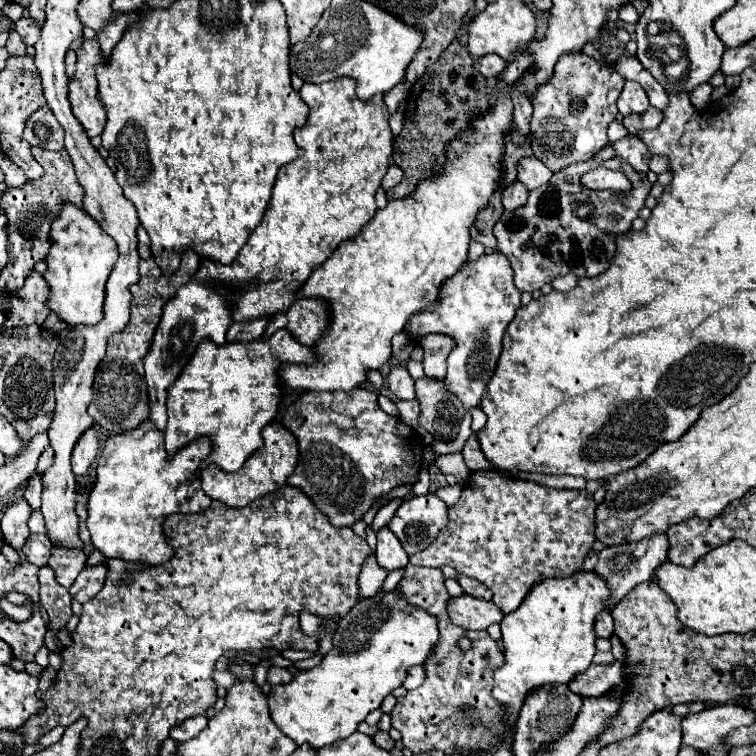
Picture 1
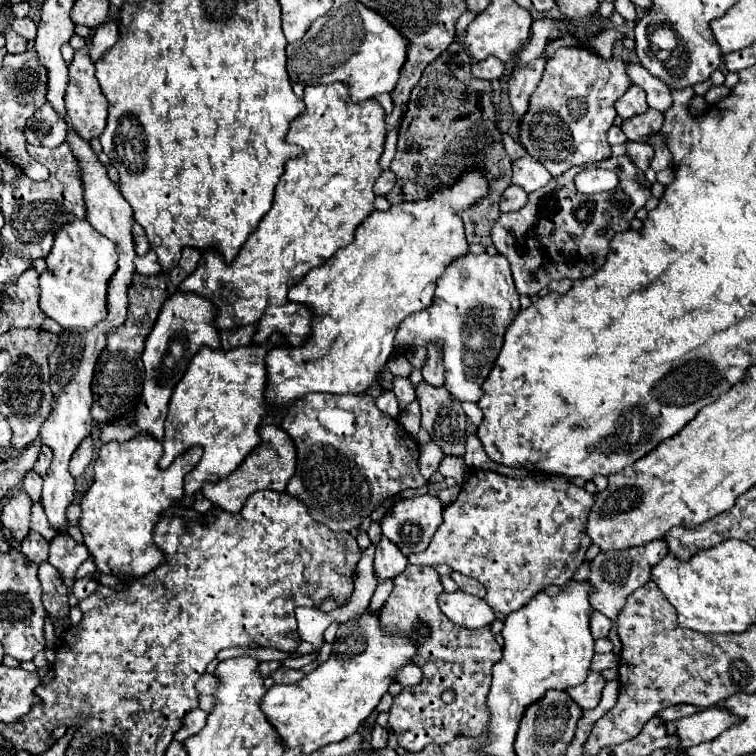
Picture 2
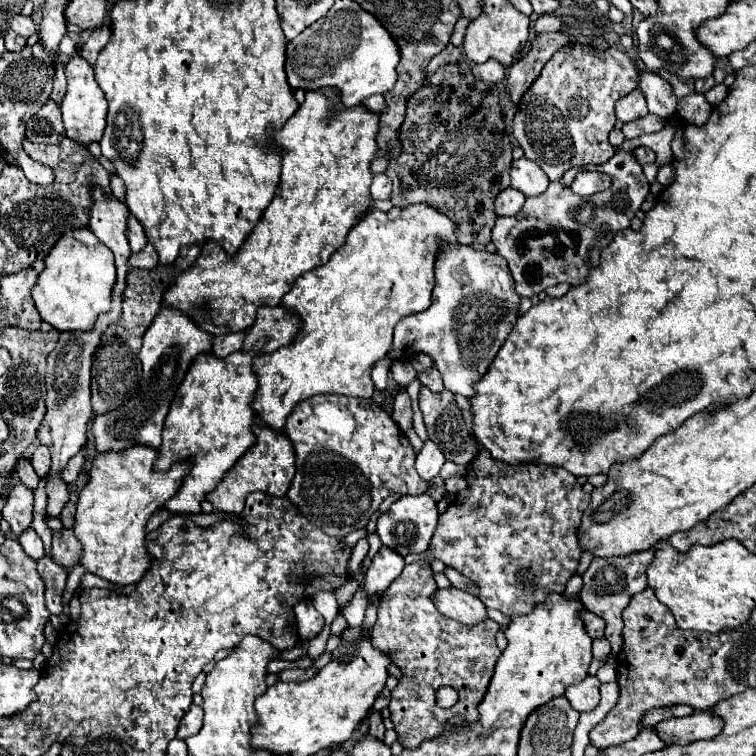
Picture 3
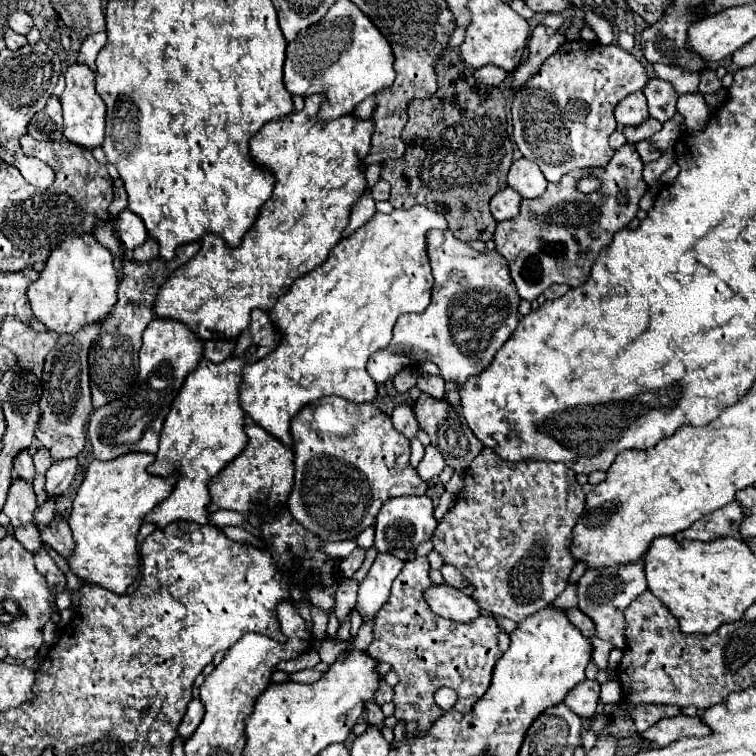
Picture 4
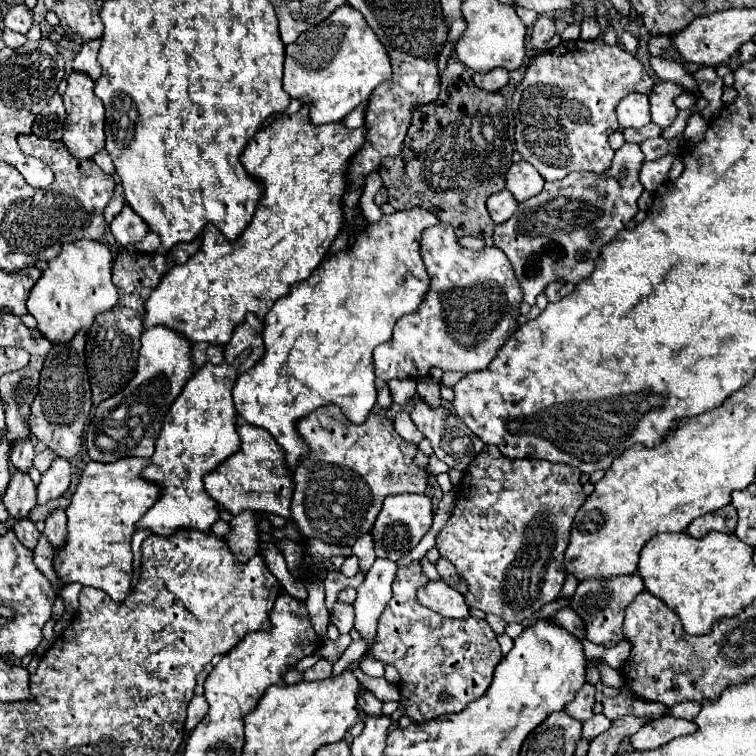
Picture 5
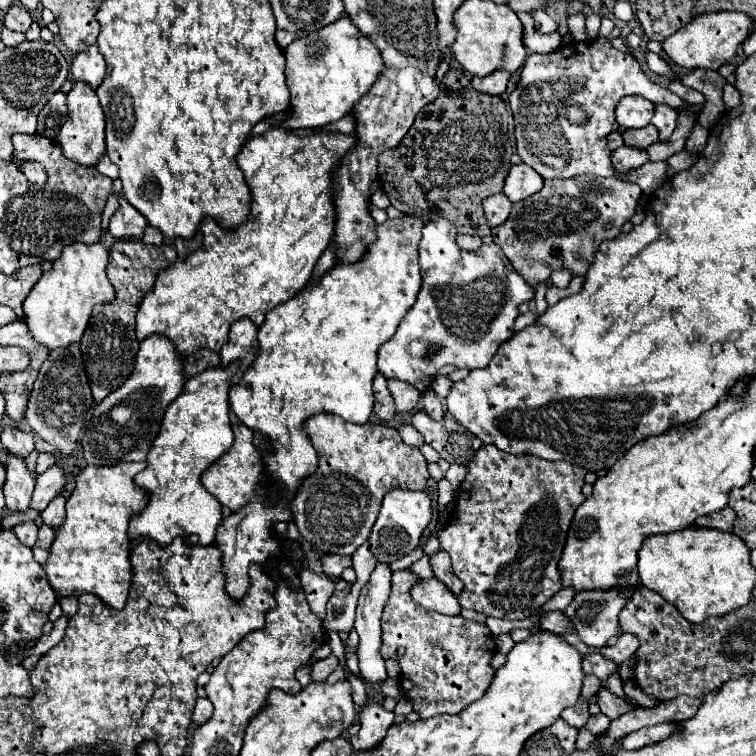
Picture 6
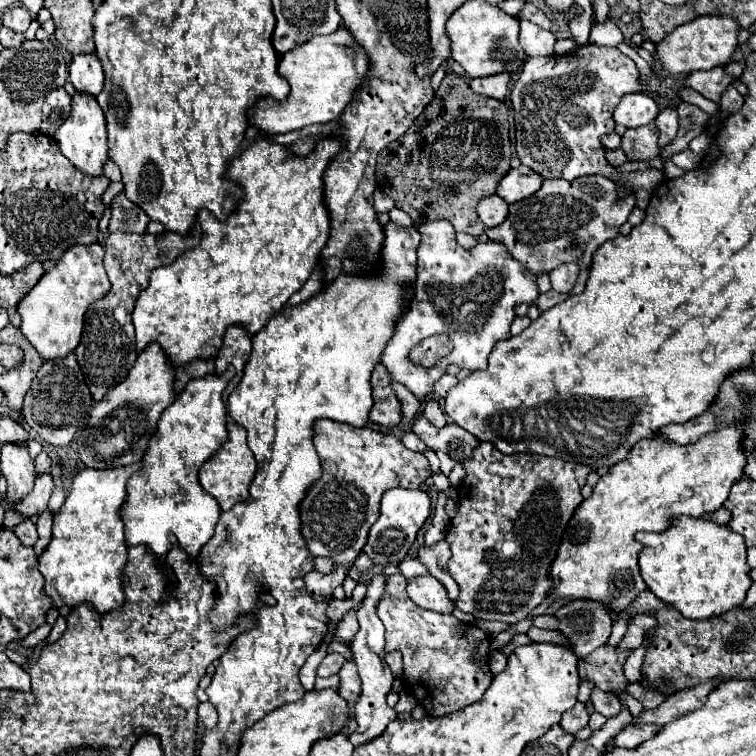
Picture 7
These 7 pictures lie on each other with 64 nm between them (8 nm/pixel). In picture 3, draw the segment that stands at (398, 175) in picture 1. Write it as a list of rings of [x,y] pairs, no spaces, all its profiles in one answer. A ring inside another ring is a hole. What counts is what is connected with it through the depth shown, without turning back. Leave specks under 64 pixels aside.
[[[376,174],[374,182],[370,186],[370,194],[374,200],[388,200],[390,198],[390,190],[392,190],[392,182],[388,180],[388,176],[384,174]]]

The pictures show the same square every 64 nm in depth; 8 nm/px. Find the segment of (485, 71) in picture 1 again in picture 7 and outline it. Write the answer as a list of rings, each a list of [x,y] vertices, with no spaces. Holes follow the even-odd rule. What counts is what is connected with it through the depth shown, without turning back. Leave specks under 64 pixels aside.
[[[496,74],[496,76],[488,76],[488,78],[470,80],[470,88],[476,94],[496,98],[496,100],[504,100],[508,94],[508,82],[510,82],[508,74]]]

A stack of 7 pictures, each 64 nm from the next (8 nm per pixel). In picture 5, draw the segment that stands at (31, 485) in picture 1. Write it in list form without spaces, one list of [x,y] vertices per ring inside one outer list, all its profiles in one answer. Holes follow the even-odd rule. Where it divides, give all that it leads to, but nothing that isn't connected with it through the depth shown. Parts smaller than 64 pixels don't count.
[[[18,440],[16,444],[12,444],[12,452],[10,452],[10,460],[16,468],[28,472],[28,468],[32,466],[32,458],[34,458],[34,444],[28,440]]]

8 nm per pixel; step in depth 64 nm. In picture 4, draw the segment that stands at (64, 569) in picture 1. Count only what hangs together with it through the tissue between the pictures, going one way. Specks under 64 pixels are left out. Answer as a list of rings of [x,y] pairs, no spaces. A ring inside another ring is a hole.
[[[64,518],[50,520],[50,524],[42,530],[42,540],[50,544],[60,556],[68,558],[72,554],[72,538],[70,538],[70,526]]]

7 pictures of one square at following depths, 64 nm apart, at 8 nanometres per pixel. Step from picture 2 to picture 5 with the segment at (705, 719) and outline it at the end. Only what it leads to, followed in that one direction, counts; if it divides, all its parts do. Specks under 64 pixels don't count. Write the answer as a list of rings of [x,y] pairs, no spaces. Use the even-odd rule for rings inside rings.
[[[656,718],[650,724],[642,726],[640,732],[630,736],[630,744],[634,750],[650,750],[660,748],[668,744],[668,740],[674,740],[678,736],[686,736],[696,732],[696,724],[690,720],[678,720],[678,718]]]

